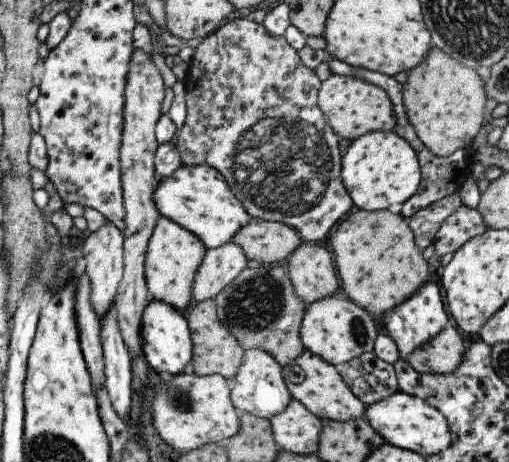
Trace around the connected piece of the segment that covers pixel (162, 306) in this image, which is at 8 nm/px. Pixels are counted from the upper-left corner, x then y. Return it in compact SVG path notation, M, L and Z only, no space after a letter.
M151 298L141 315L140 337L141 353L153 370L158 374L163 372L172 375L183 373L183 367L190 361L192 353L190 330L185 312L178 311L175 307L170 307L160 300Z

